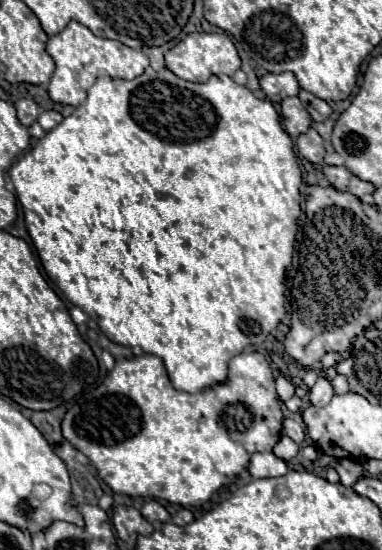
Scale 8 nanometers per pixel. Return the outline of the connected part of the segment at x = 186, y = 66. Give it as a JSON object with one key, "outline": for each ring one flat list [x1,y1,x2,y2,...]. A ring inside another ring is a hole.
{"outline":[[188,33,186,39,182,39,176,47,172,47,164,53,164,59,166,59,166,67,174,75,178,75,186,81,194,81,194,83,204,83,210,75,232,77,240,69,238,51,236,51,234,43,230,41,230,37,224,33]]}

